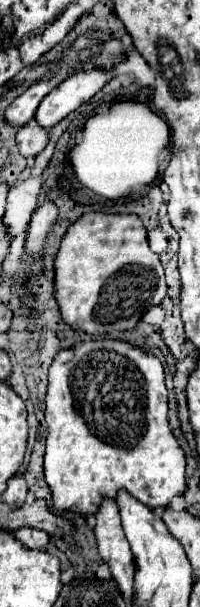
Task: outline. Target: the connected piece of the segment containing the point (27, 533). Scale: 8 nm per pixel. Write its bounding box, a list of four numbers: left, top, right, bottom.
[16,527,50,549]

